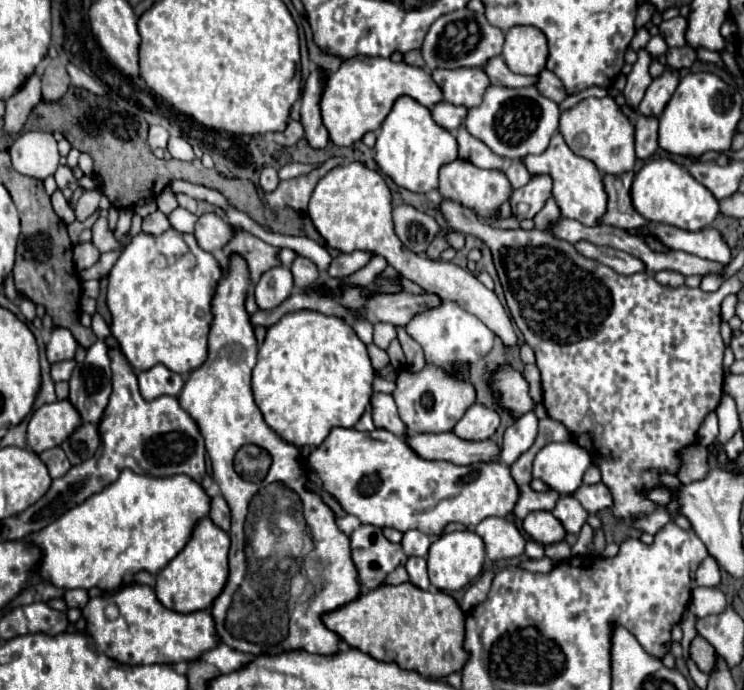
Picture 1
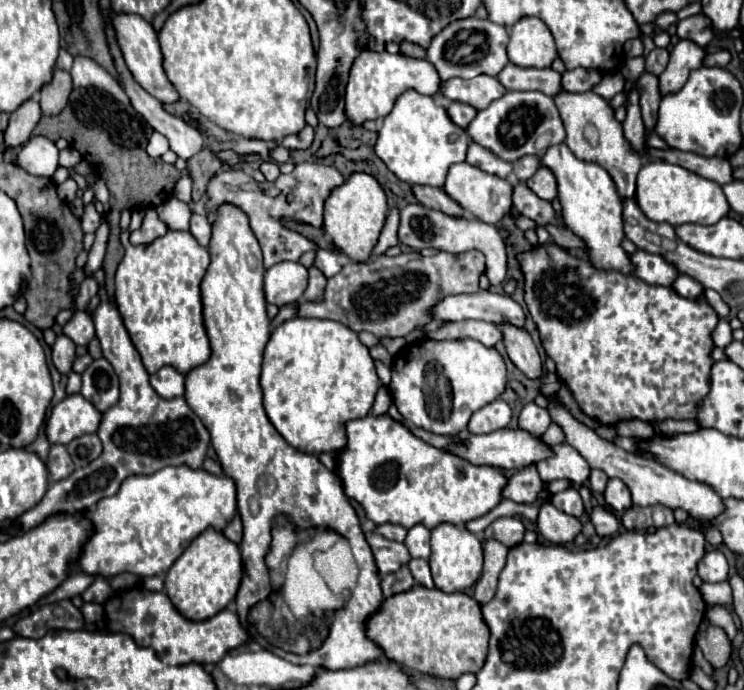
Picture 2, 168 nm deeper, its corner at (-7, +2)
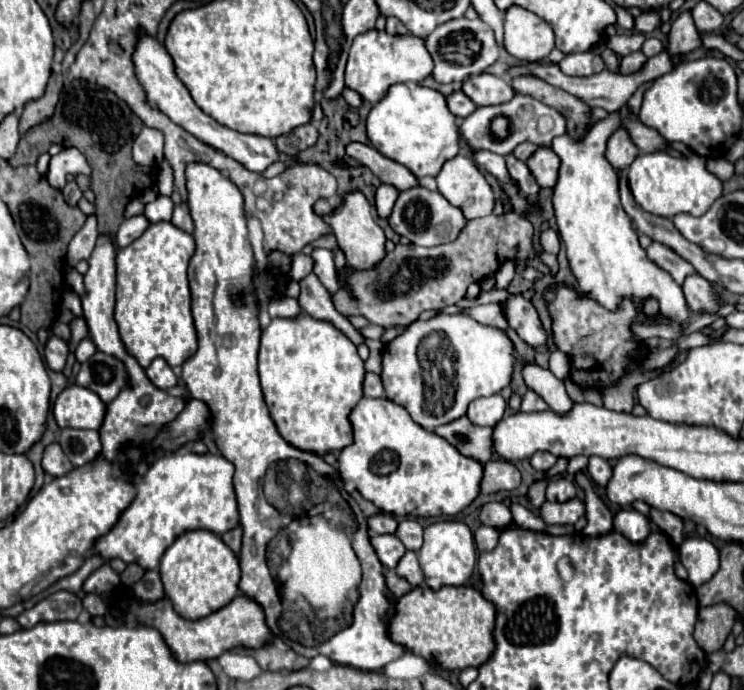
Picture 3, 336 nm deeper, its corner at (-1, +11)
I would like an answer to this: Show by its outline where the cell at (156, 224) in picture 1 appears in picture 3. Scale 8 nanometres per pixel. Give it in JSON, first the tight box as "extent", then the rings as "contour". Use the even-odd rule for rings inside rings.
{"extent":[116,216,148,248],"contour":[[[132,216],[132,218],[126,218],[122,224],[120,224],[120,230],[116,232],[116,242],[118,242],[118,248],[124,248],[128,244],[132,244],[138,236],[142,236],[142,232],[148,228],[148,220],[146,216]]]}

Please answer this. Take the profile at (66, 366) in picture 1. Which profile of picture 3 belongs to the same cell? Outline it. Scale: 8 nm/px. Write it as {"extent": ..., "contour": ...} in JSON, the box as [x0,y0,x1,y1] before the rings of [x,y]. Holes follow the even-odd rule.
{"extent":[74,338,96,362],"contour":[[[84,338],[84,340],[80,340],[80,344],[78,344],[74,354],[76,354],[78,362],[86,362],[90,356],[96,354],[96,344],[90,338]]]}

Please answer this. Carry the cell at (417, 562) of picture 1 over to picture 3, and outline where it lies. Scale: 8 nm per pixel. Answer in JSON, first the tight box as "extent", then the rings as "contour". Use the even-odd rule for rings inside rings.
{"extent":[396,552,424,586],"contour":[[[406,552],[406,554],[402,556],[402,560],[400,560],[398,566],[396,566],[396,574],[398,574],[400,578],[408,580],[412,586],[422,586],[424,574],[422,574],[422,570],[420,570],[416,552]]]}

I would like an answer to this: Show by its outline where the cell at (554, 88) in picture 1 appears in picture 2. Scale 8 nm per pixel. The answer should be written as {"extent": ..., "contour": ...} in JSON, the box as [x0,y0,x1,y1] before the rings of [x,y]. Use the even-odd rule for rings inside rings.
{"extent":[562,67,602,93],"contour":[[[578,67],[578,69],[572,69],[572,71],[564,71],[562,73],[562,91],[568,91],[568,93],[586,93],[600,79],[602,79],[602,75],[598,71],[592,71],[592,69]]]}

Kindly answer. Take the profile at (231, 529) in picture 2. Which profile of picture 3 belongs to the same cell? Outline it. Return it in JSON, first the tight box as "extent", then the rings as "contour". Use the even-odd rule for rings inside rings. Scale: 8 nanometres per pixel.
{"extent":[222,526,242,554],"contour":[[[238,526],[238,528],[230,530],[230,532],[226,532],[226,534],[222,536],[222,540],[224,540],[224,544],[226,544],[234,554],[238,554],[240,548],[242,548],[242,528]]]}

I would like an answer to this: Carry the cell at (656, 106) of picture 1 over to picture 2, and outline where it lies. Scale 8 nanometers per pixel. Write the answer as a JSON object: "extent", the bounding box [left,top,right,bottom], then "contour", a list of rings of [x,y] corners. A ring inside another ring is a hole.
{"extent":[660,41,704,95],"contour":[[[678,41],[670,53],[670,63],[666,71],[660,75],[660,95],[678,93],[684,83],[688,81],[688,75],[702,67],[704,49],[700,49],[692,41]]]}

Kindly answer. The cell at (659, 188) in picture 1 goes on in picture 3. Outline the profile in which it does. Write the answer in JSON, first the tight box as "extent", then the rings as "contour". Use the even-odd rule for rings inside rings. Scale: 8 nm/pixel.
{"extent":[628,152,722,218],"contour":[[[666,152],[640,154],[628,168],[628,184],[642,210],[662,218],[672,218],[680,212],[702,216],[722,196],[722,182],[706,170],[706,160],[696,154],[688,158],[676,158]]]}

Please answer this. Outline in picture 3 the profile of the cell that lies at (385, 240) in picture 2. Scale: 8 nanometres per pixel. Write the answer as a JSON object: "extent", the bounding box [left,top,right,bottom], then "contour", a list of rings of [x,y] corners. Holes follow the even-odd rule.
{"extent":[376,184,398,218],"contour":[[[382,184],[378,190],[376,190],[376,210],[382,218],[388,218],[392,208],[394,208],[394,202],[398,198],[398,190],[390,184]]]}

